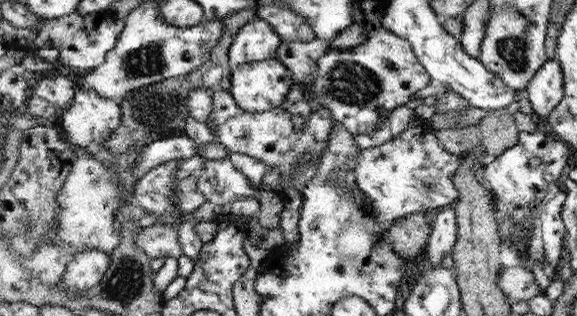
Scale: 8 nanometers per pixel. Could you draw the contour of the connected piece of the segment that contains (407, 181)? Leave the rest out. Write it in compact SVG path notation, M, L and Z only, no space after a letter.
M416 116L406 131L375 148L361 150L358 155L354 167L357 187L372 198L374 218L379 222L401 220L416 212L454 205L460 197L452 177L461 165L461 156L444 149L428 120Z

